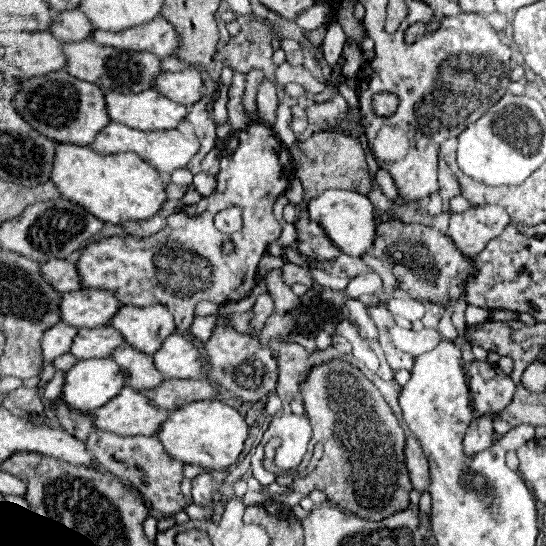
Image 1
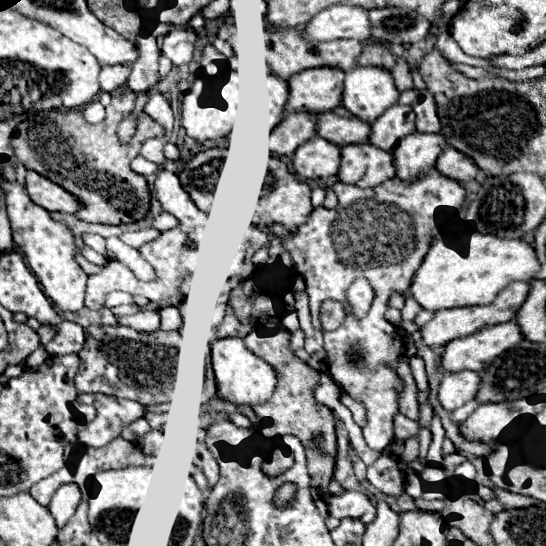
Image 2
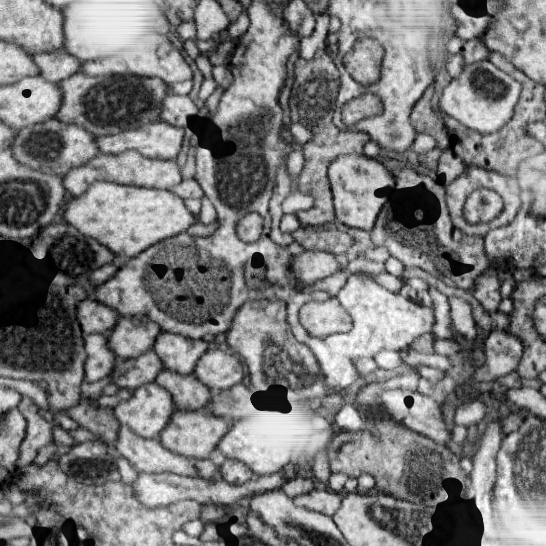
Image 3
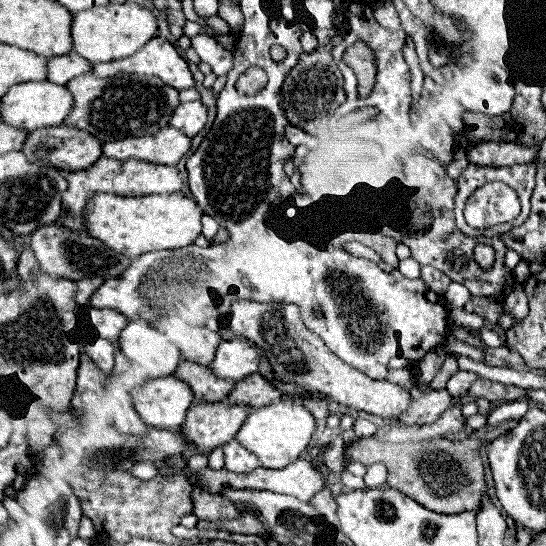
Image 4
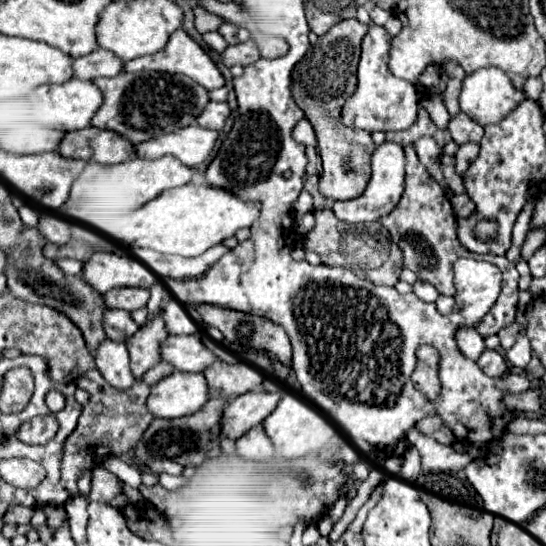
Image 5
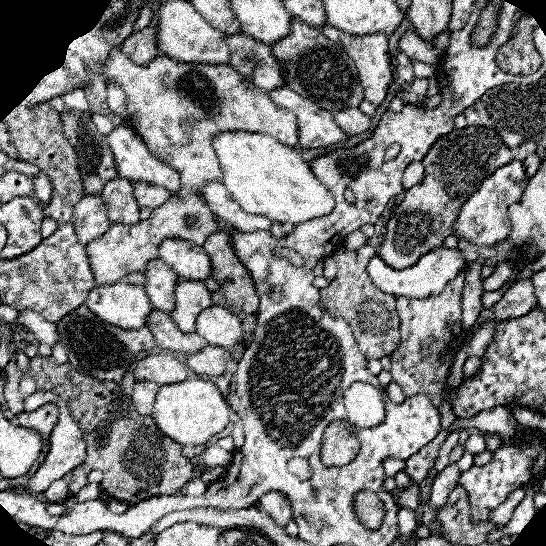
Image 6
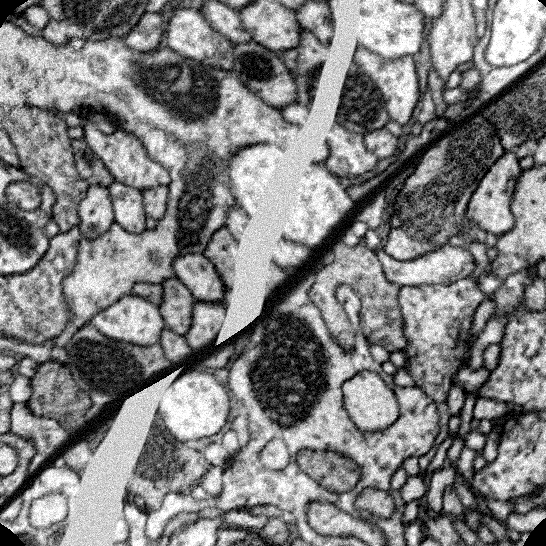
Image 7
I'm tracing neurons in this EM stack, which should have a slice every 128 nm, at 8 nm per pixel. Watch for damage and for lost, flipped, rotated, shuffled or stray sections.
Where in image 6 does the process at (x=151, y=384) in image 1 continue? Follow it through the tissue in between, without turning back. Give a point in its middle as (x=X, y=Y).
(x=166, y=335)

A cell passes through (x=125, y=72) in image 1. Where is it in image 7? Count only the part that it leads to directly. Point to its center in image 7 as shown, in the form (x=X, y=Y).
(x=346, y=95)

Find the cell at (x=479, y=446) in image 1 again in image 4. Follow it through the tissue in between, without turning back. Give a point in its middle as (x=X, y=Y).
(x=492, y=527)

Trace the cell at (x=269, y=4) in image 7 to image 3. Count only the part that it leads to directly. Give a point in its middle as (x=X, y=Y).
(x=21, y=105)

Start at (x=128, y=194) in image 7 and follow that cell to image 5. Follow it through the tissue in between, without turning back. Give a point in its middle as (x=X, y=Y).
(x=118, y=324)

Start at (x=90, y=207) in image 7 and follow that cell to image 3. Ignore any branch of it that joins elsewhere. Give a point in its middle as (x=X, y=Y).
(x=148, y=456)

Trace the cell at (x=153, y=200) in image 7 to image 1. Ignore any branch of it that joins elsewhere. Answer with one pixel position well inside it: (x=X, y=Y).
(x=64, y=276)

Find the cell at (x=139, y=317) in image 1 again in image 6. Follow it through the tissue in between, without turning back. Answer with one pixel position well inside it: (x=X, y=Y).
(x=193, y=298)

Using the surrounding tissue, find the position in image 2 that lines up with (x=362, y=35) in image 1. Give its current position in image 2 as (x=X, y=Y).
(x=346, y=524)

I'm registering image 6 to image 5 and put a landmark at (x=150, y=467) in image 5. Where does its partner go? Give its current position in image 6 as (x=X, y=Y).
(x=44, y=334)

